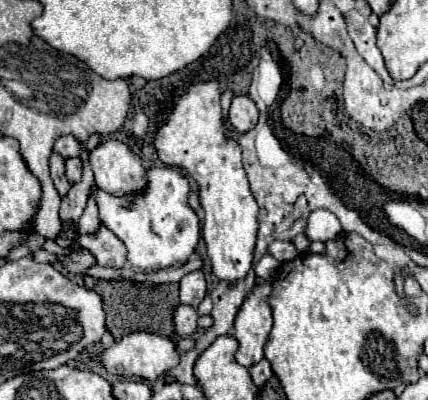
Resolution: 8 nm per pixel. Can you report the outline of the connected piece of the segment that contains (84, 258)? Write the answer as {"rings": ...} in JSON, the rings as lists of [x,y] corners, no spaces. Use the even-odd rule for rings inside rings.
{"rings":[[[80,244],[74,246],[76,250],[72,250],[70,254],[64,254],[62,256],[62,268],[68,272],[68,274],[74,274],[74,276],[86,276],[86,270],[92,268],[96,264],[94,256],[90,250],[82,248]]]}

